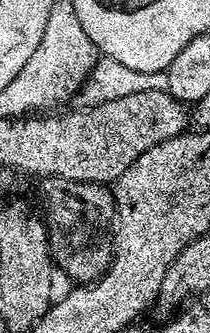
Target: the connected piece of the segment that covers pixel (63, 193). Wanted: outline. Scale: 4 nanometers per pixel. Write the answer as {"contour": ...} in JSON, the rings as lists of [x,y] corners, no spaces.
{"contour":[[[47,176],[40,181],[45,203],[43,220],[49,233],[49,250],[56,267],[65,271],[78,285],[91,284],[109,269],[113,260],[111,221],[115,216],[113,193],[104,184],[69,181]]]}

